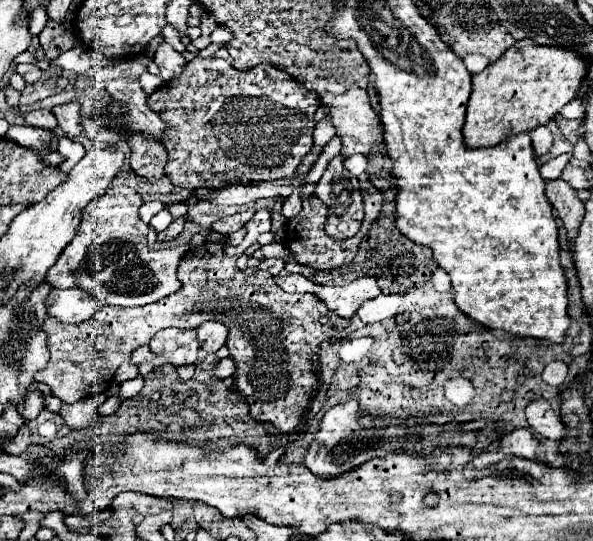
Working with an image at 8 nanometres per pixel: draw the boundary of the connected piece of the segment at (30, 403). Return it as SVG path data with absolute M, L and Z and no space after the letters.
M34 391L34 393L28 393L24 397L24 407L16 407L18 413L22 415L24 421L32 421L38 417L38 413L44 409L44 401L42 401L42 393L40 391Z

